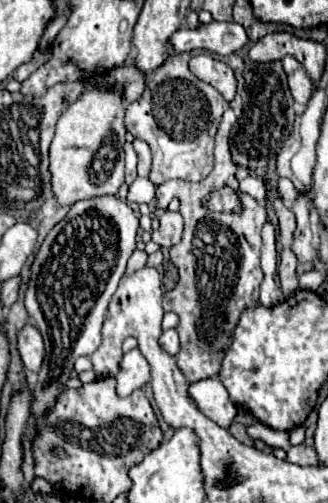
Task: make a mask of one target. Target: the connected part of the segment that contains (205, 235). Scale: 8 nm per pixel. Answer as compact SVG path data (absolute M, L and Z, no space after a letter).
M226 110L218 132L216 132L216 146L214 146L214 170L210 172L210 176L206 176L200 182L184 182L184 180L168 180L164 186L160 186L156 190L156 206L168 206L168 202L172 198L180 200L180 214L184 218L184 234L180 244L170 248L170 258L174 262L174 266L178 268L178 282L176 286L164 294L164 310L174 310L180 316L180 324L178 324L178 334L180 334L180 352L176 354L176 364L182 370L182 374L186 376L188 382L196 382L202 378L210 378L216 376L220 372L220 364L222 358L226 354L226 348L230 346L230 338L234 332L234 326L240 318L240 312L244 308L250 308L258 302L258 288L264 280L264 272L260 268L260 246L262 246L262 226L266 224L266 208L264 204L258 204L254 198L250 198L248 194L240 192L240 206L242 210L238 214L228 214L228 212L210 212L204 206L204 198L218 188L238 188L238 180L236 180L236 164L230 160L230 146L228 146L228 134L232 124L236 122L234 110Z

